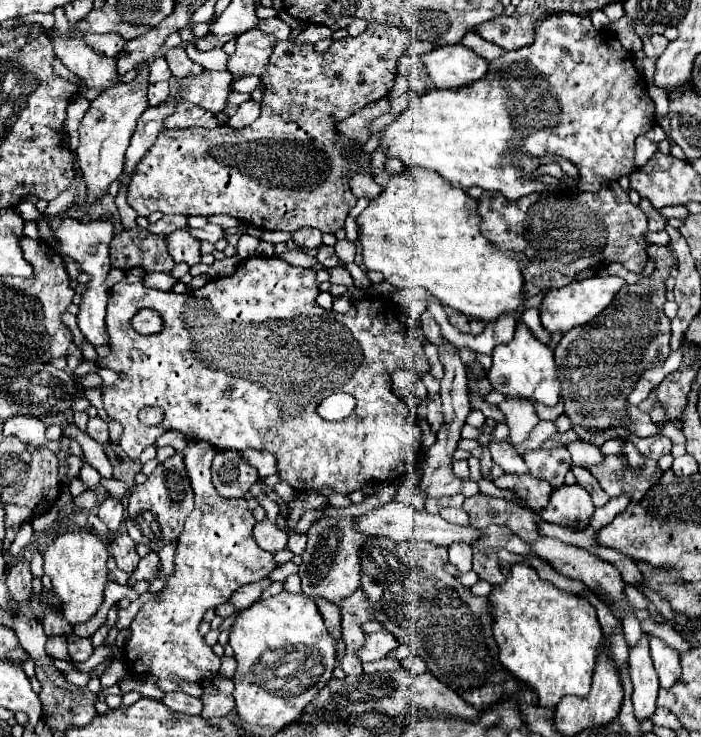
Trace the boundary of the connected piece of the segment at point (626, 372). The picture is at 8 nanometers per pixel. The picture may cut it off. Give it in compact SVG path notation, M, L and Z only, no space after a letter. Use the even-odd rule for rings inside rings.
M648 245L646 253L654 261L650 283L624 285L622 293L594 321L568 331L554 351L564 415L586 431L608 431L624 421L628 395L642 373L650 363L670 355L670 319L662 309L666 303L664 281L670 277L674 257L670 247L662 245Z

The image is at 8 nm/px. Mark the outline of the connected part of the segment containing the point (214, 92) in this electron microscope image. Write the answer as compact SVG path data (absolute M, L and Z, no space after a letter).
M202 71L198 75L188 75L178 81L178 89L184 101L190 101L214 115L218 115L230 93L230 73L228 71Z

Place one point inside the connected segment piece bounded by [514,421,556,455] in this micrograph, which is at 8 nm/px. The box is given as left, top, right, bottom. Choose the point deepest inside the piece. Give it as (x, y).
(544, 430)

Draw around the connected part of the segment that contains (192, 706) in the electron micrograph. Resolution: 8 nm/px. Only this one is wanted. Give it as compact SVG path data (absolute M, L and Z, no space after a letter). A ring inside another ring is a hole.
M166 693L160 701L166 703L166 707L170 707L174 711L180 711L180 713L190 713L190 715L202 713L202 701L186 695L186 693Z

